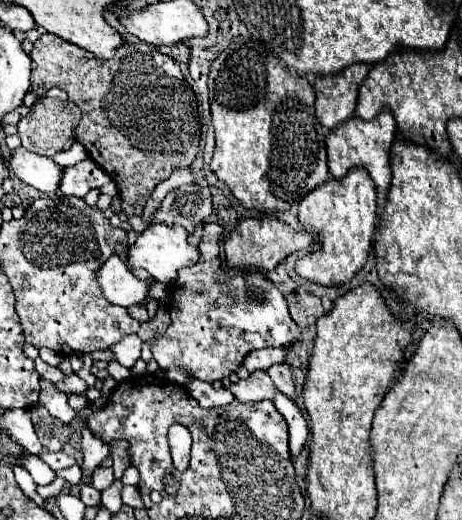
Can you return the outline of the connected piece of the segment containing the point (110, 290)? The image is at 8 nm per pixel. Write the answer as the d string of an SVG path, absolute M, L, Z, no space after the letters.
M111 254L109 260L97 270L97 282L103 290L103 296L111 304L125 308L139 304L149 292L149 284L133 276L117 254Z

